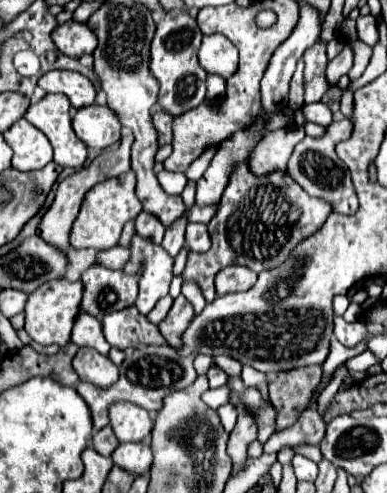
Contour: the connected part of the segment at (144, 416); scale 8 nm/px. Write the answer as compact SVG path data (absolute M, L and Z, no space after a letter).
M118 401L110 405L110 427L120 443L146 439L152 431L152 425L154 421L150 413L134 403Z

